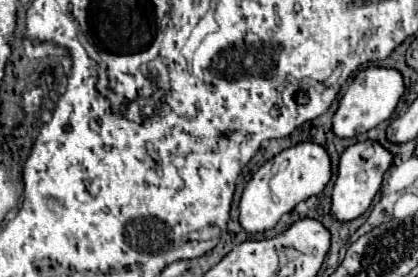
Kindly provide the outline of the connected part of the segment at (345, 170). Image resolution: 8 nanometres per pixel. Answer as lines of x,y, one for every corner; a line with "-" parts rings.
363,141
363,143
355,143
355,145
347,147
345,153
341,155
339,169
337,169
339,173
337,173
337,181
333,187
331,209
329,209
331,217
341,223
347,223
347,221
353,221
359,215
363,215
369,209
375,193
379,191
383,173
389,169
391,163
393,163
391,153
375,141

